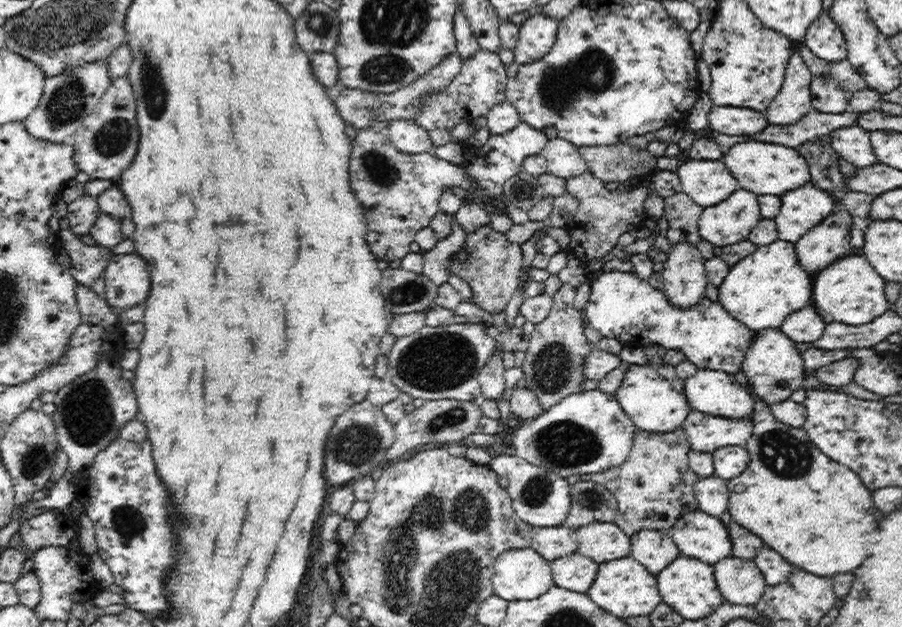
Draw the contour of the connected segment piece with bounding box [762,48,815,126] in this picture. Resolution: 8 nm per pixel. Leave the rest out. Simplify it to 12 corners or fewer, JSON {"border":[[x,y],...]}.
{"border":[[792,48],[781,91],[762,112],[793,125],[814,109],[814,77]]}

